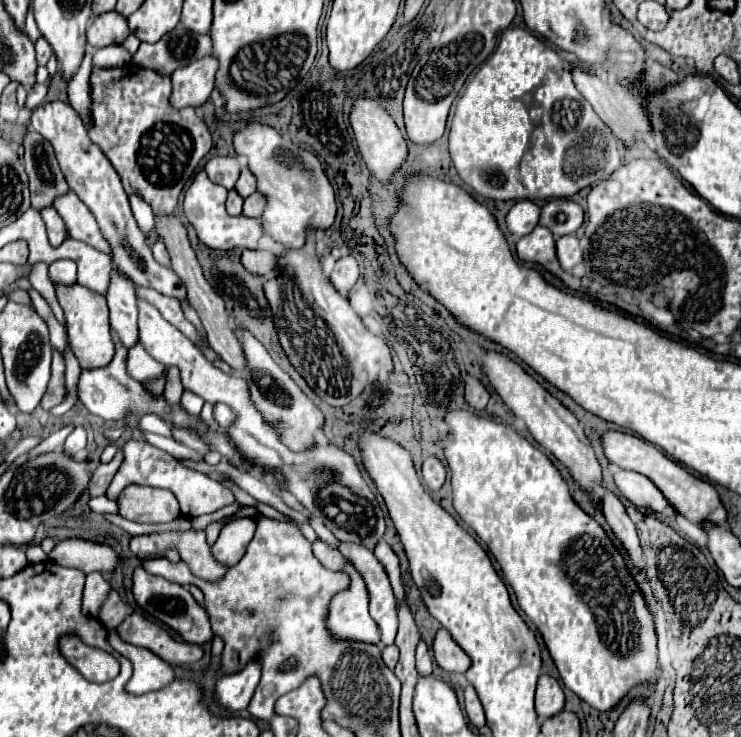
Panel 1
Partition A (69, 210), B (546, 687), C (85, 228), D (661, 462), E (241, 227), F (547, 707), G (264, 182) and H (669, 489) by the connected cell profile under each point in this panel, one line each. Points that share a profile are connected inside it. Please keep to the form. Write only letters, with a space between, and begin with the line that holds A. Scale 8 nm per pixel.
A C
B F
D H
E
G

